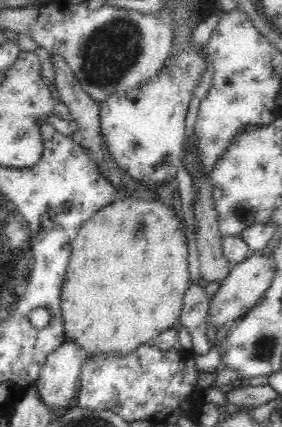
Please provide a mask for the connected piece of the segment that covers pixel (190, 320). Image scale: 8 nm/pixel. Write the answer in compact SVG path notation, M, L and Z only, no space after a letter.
M190 284L183 298L183 308L179 317L179 325L188 329L192 343L193 356L208 354L211 343L207 340L207 311L209 310L209 298L202 288L197 284Z

